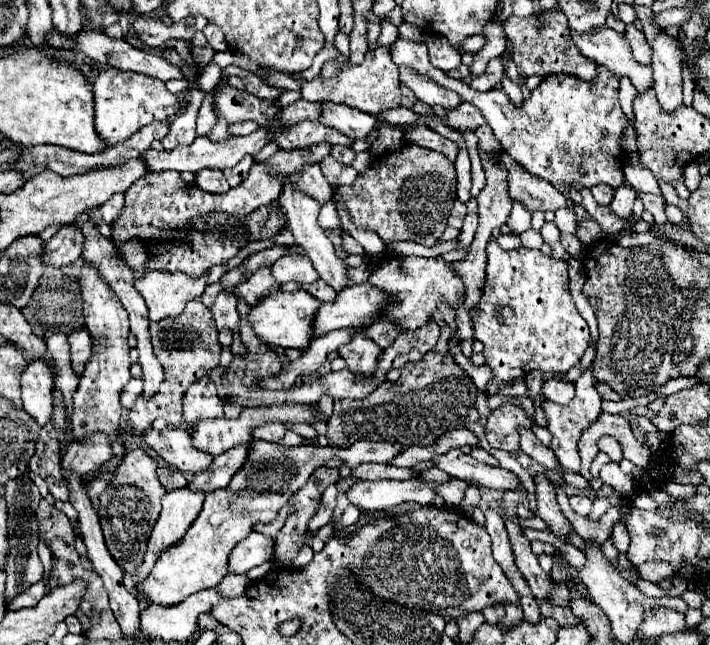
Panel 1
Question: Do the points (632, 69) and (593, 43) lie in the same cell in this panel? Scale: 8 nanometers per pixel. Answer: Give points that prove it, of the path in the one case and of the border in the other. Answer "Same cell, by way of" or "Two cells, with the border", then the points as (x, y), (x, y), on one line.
Same cell, by way of (609, 53)

